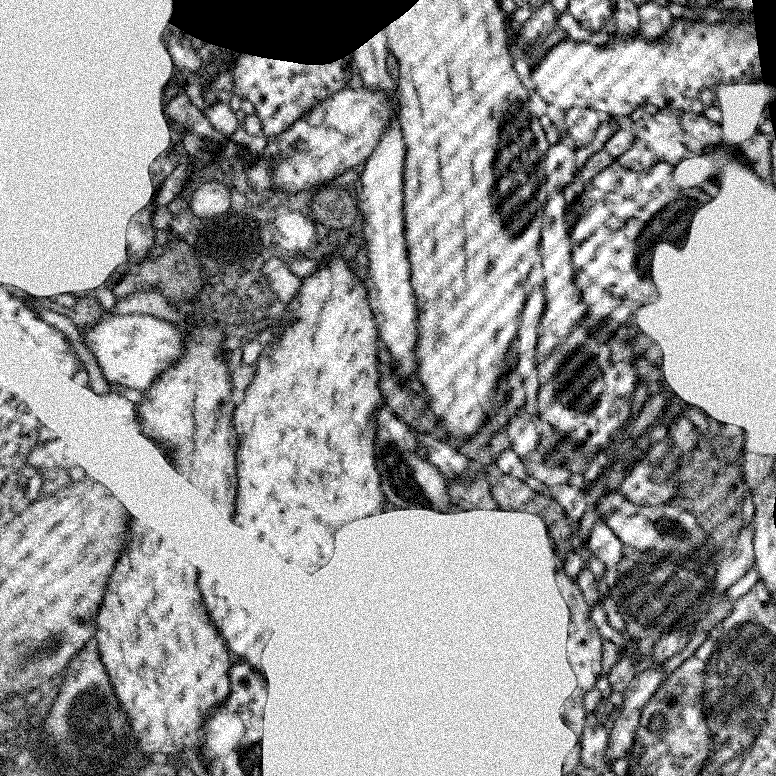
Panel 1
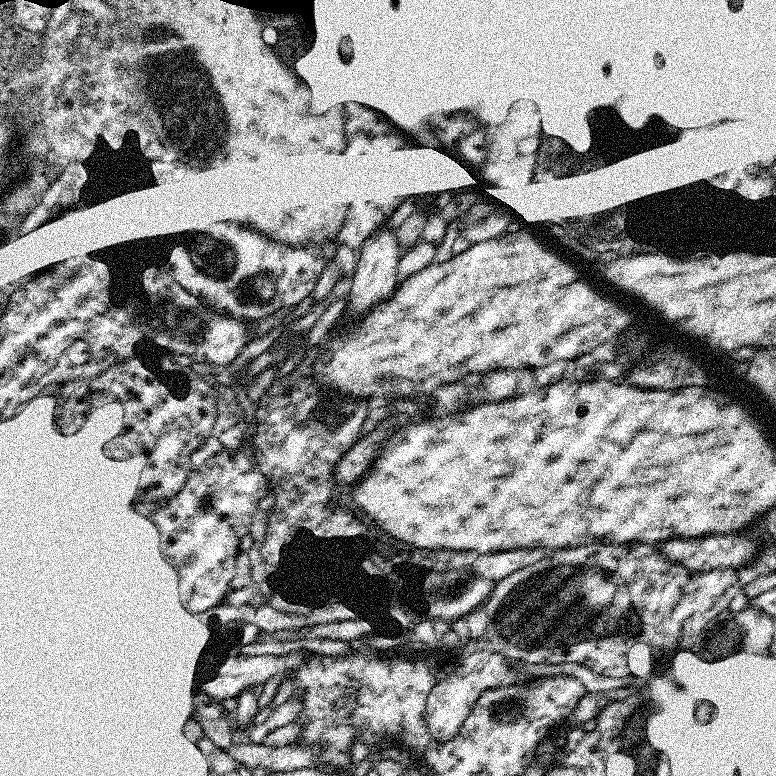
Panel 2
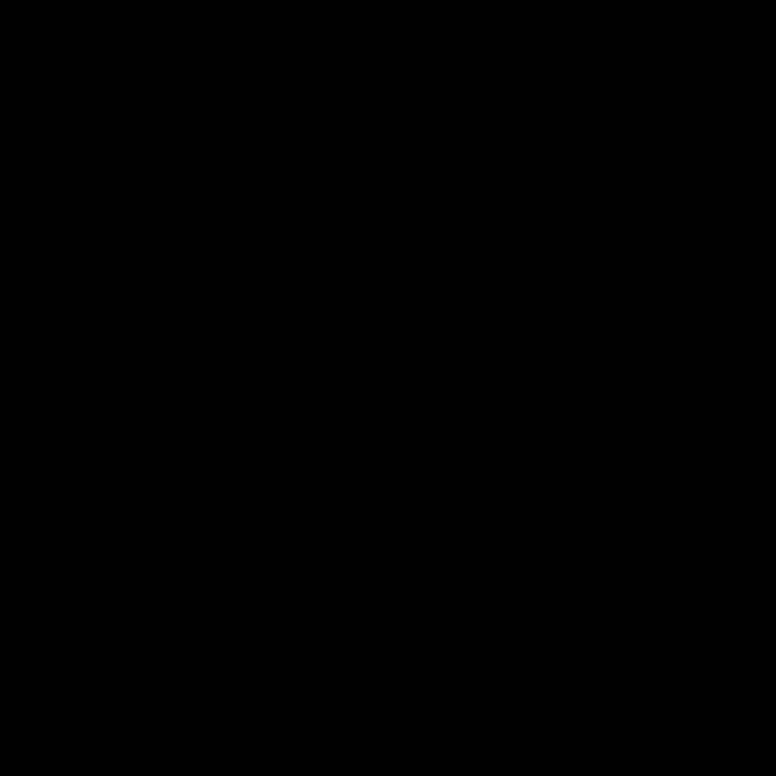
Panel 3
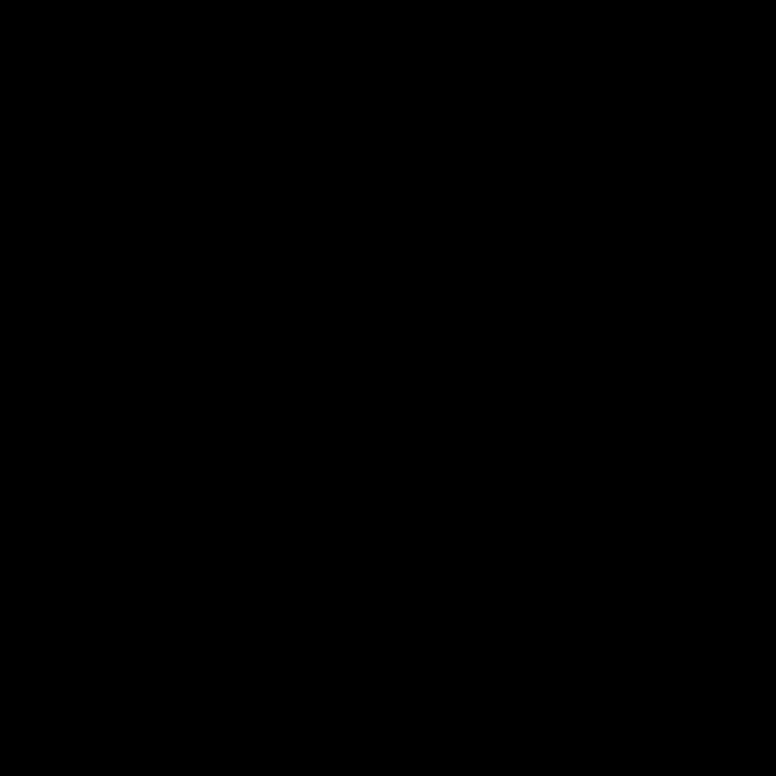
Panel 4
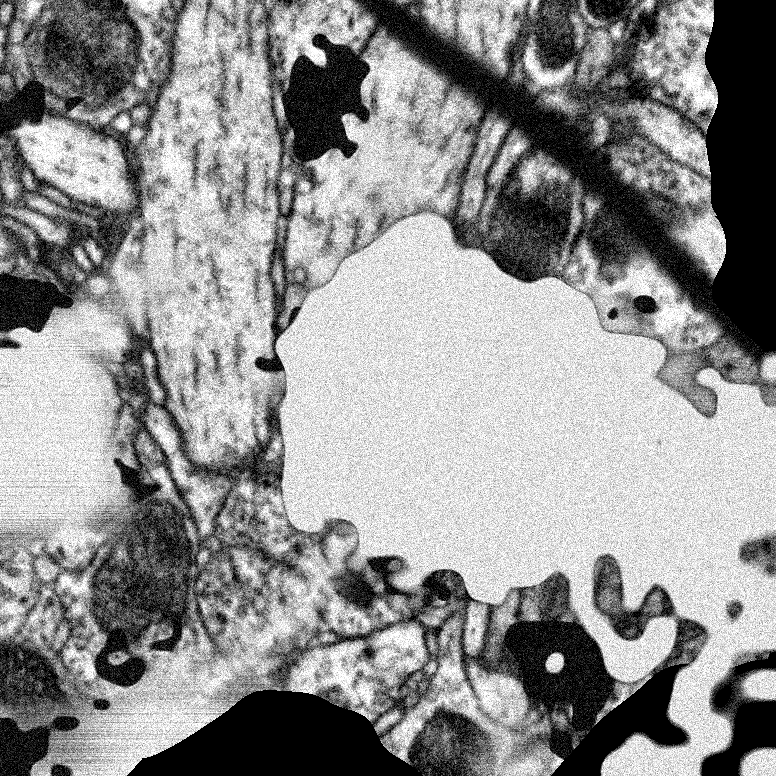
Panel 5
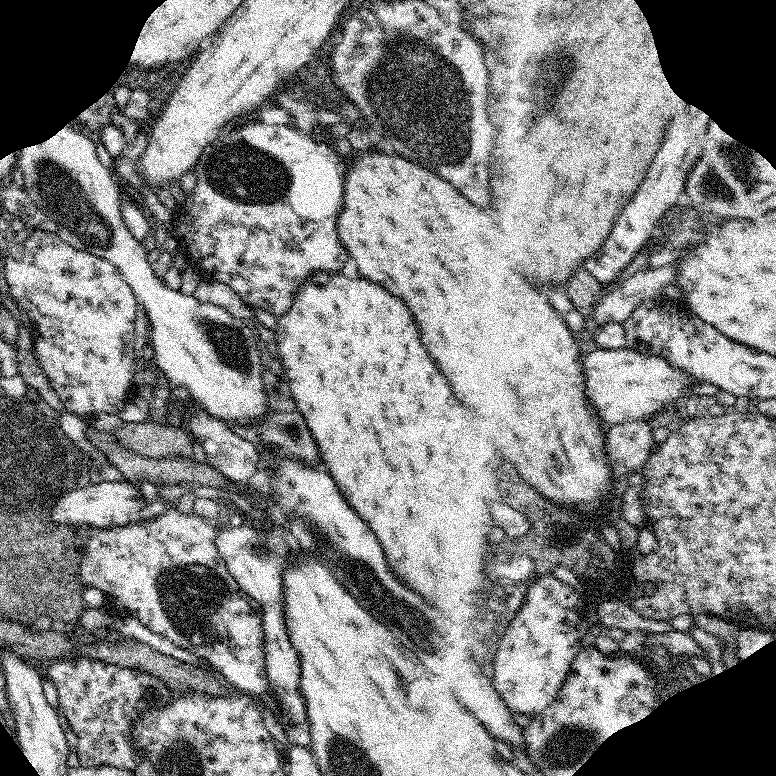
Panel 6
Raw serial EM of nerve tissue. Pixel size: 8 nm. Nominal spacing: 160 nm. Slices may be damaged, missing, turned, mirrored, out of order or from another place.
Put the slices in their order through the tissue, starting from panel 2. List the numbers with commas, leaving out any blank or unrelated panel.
2, 5, 6, 1

